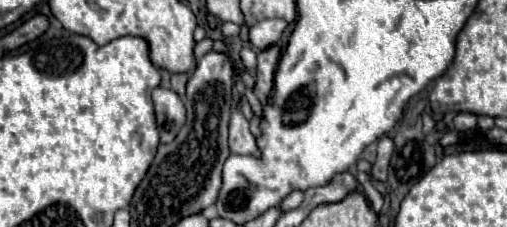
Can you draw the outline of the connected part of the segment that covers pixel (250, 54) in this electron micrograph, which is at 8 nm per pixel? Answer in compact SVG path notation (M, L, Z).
M244 47L240 52L240 61L245 69L255 69L257 65L257 54L250 47Z

